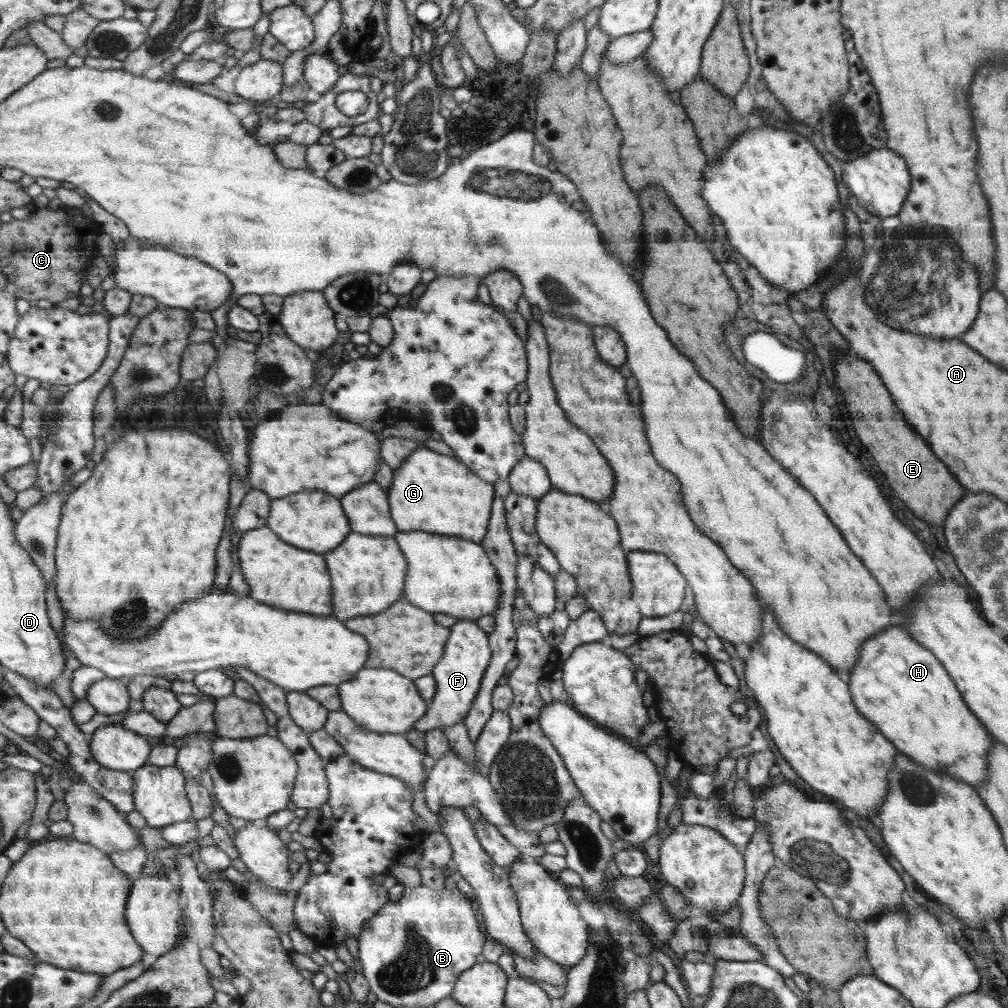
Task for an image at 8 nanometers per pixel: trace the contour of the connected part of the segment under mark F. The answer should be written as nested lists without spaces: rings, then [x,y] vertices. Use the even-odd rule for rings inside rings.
[[[458,619],[451,626],[448,642],[445,644],[445,654],[434,667],[432,676],[436,679],[436,694],[432,700],[432,708],[428,714],[418,719],[411,730],[425,732],[436,727],[447,727],[464,721],[470,712],[470,707],[477,698],[477,692],[481,690],[481,682],[490,663],[490,647],[488,636],[475,621]]]

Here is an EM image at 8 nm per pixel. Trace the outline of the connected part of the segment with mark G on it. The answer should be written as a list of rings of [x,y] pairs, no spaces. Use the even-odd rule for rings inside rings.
[[[420,447],[393,470],[389,504],[398,531],[454,535],[480,544],[489,530],[494,503],[493,484],[478,478],[456,457]]]

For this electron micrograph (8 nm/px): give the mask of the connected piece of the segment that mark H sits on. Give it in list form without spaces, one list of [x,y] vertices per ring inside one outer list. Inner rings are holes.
[[[890,626],[866,640],[858,664],[846,678],[860,713],[873,721],[884,736],[890,736],[898,750],[910,752],[918,764],[926,764],[936,772],[950,772],[952,778],[974,787],[987,779],[986,748],[994,738],[965,703],[941,661],[925,645],[914,642],[909,633]]]

